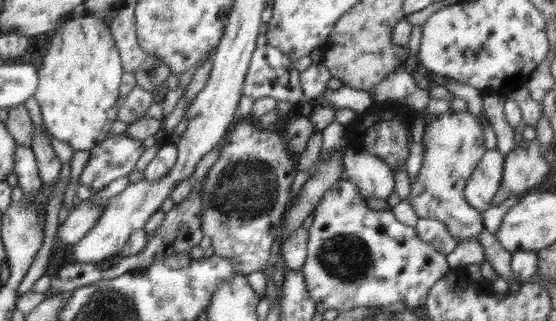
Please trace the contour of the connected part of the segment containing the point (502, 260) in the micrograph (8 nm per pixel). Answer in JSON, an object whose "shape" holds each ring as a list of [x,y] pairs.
{"shape":[[[483,229],[478,237],[479,242],[484,247],[485,260],[493,265],[495,272],[502,276],[508,285],[508,293],[517,293],[521,285],[514,283],[513,271],[511,271],[511,253],[505,251],[501,247],[501,243],[497,241],[496,235],[490,233],[487,229]]]}

